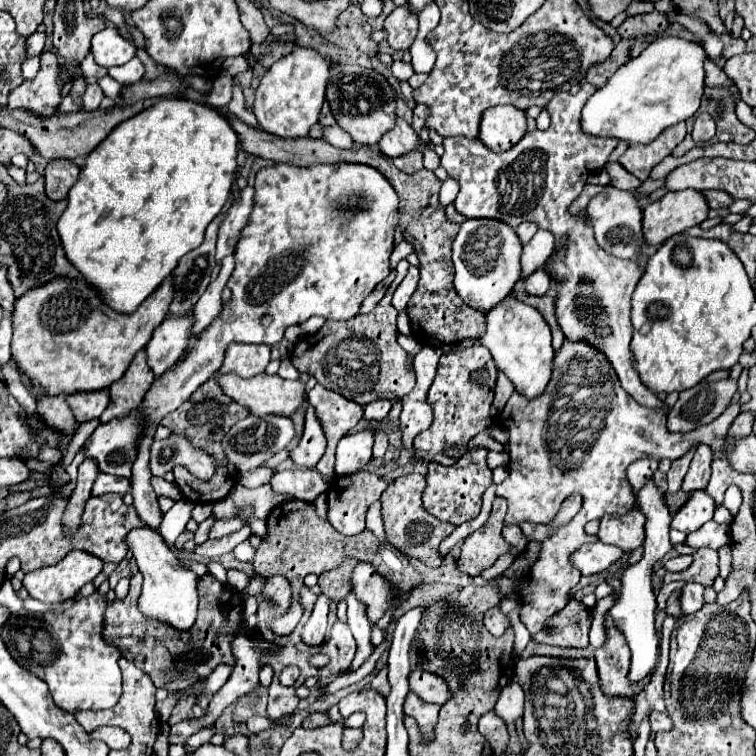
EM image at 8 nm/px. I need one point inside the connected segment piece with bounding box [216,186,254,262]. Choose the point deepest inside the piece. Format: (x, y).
(238, 213)

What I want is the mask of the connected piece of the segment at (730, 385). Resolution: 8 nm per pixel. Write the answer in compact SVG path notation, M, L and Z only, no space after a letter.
M732 378L720 382L700 382L698 386L680 392L678 402L668 412L670 432L690 432L698 426L716 420L730 404L738 390L738 382Z

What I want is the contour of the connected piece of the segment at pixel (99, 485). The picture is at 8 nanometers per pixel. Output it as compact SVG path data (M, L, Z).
M100 474L98 480L94 482L92 488L92 496L102 496L108 492L116 492L116 494L126 494L130 490L130 482L122 480L120 476L110 476L110 474Z

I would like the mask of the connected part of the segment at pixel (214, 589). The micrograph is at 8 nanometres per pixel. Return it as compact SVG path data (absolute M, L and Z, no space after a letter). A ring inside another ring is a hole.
M142 574L130 578L130 592L126 598L116 598L104 612L104 640L114 644L122 656L142 668L156 688L164 688L170 694L190 688L194 682L206 678L216 666L230 664L234 666L232 656L232 638L236 628L242 624L242 600L234 588L228 588L214 580L214 576L204 576L198 580L200 608L198 616L202 622L194 624L188 632L174 630L162 622L146 620L138 608L138 596L141 594Z

